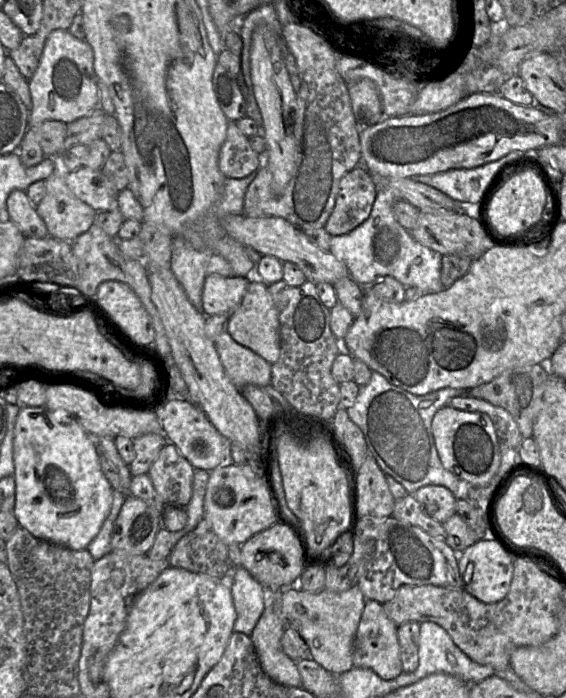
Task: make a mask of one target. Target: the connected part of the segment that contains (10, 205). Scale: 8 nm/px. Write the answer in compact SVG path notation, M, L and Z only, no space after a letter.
M13 190L7 197L7 212L12 221L25 237L45 238L48 230L43 219L38 215L26 191Z

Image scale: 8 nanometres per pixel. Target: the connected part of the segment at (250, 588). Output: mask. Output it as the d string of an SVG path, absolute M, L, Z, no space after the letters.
M231 567L229 583L237 613L233 630L250 636L265 608L264 587L244 567Z

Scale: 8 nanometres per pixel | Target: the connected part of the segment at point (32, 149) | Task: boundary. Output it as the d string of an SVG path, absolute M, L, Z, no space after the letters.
M53 30L45 41L38 68L29 80L32 97L29 128L18 149L24 166L32 167L45 159L45 154L36 139L34 127L38 127L46 120L68 124L100 107L97 81L92 47L85 40L75 38L68 30Z

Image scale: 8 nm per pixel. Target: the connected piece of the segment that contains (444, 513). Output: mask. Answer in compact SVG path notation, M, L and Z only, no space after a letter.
M426 485L414 494L423 511L439 523L444 523L456 513L456 498L446 487Z

